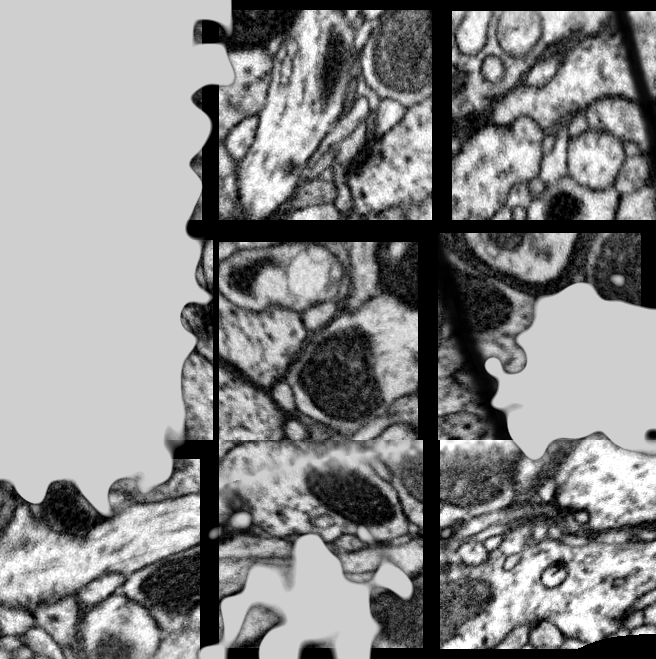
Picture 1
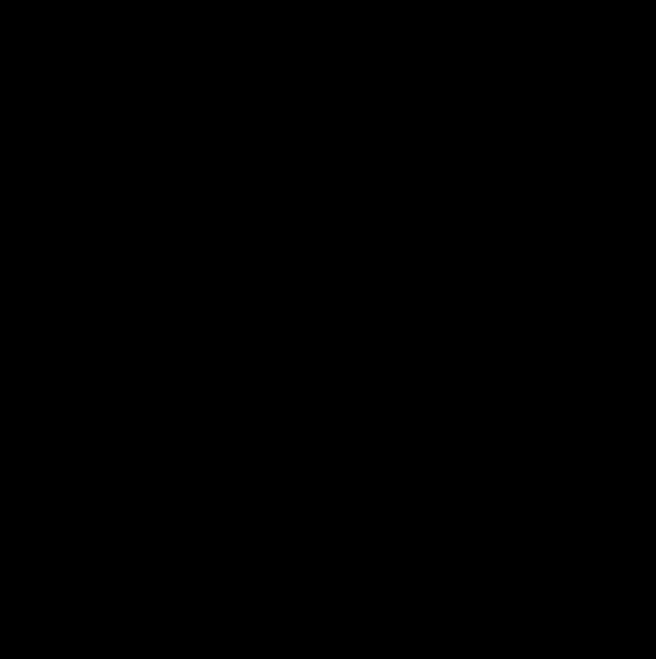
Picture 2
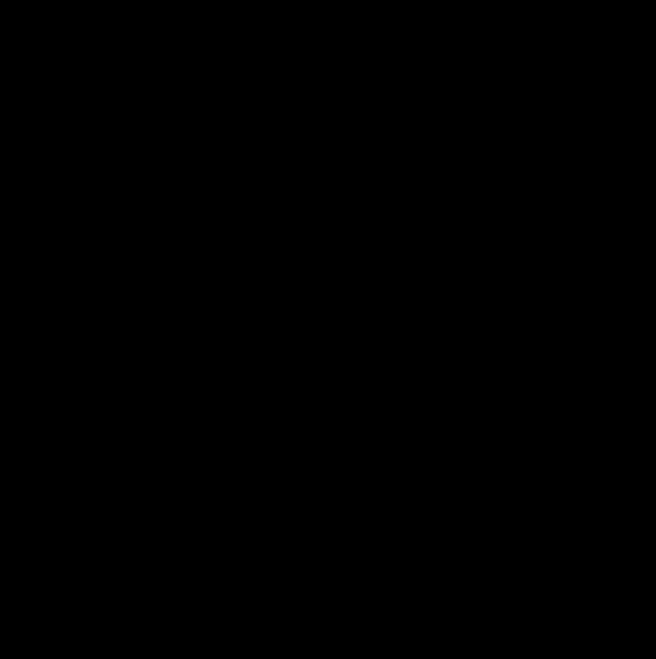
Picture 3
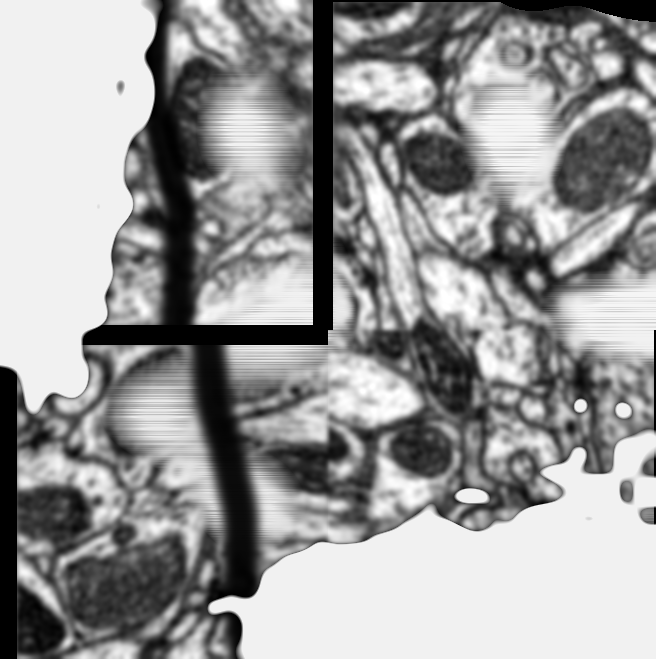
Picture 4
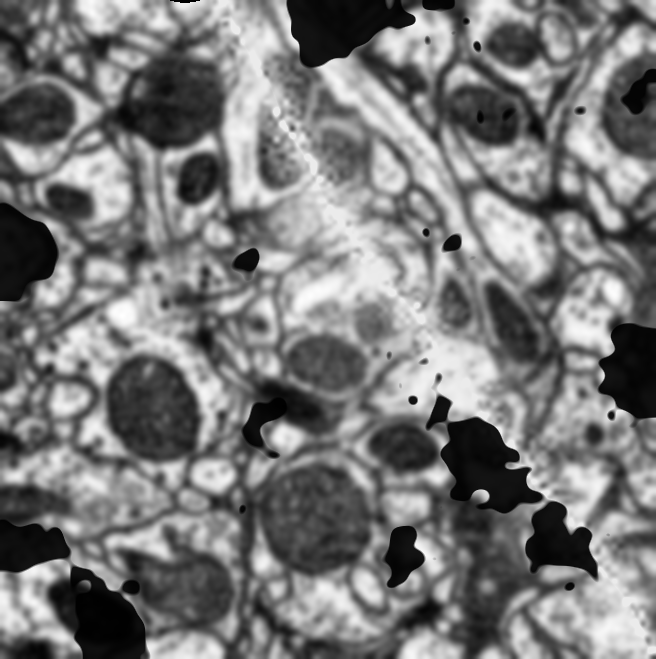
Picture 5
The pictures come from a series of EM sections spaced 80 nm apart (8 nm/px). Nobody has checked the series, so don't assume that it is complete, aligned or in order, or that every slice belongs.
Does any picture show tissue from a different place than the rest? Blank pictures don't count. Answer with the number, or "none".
none

